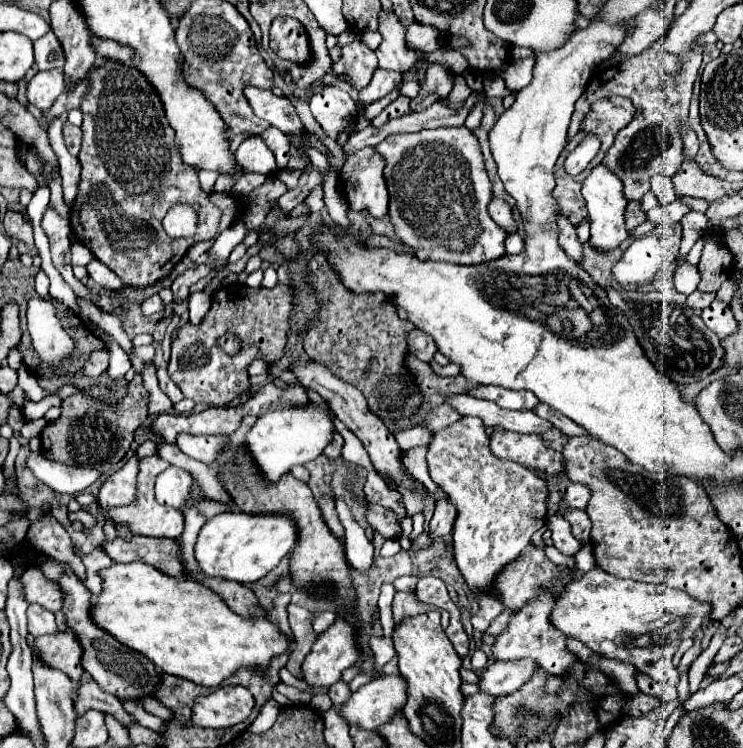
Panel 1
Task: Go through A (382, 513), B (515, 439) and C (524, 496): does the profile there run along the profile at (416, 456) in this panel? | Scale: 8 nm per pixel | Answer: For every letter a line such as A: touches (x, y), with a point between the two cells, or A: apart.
A: apart
B: apart
C: touches (429, 474)

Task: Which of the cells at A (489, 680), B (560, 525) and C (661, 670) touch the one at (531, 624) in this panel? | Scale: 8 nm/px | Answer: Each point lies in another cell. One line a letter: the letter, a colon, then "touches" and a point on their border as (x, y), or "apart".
A: touches (518, 659)
B: apart
C: touches (550, 613)

